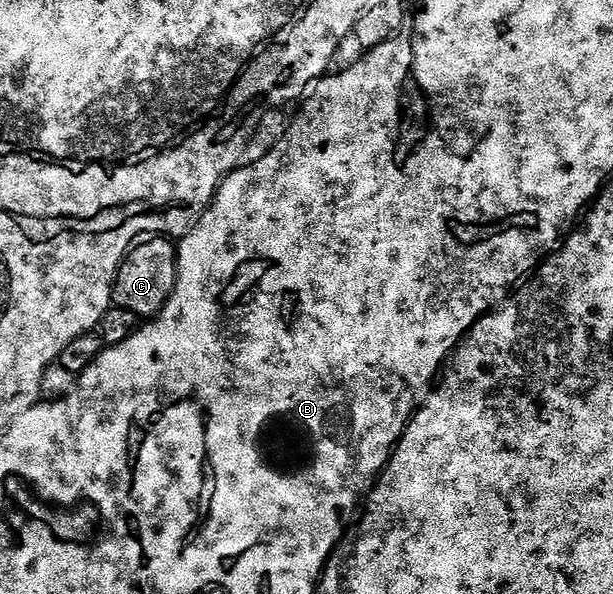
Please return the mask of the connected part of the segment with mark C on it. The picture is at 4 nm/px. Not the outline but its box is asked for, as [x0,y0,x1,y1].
[113,235,177,319]

